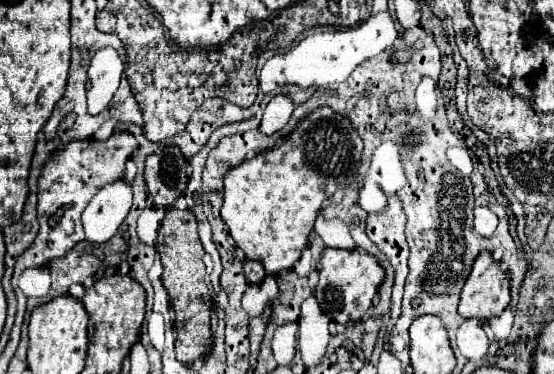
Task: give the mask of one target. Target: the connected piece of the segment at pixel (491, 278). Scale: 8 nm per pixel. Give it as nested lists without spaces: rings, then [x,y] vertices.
[[[489,252],[477,256],[473,270],[461,290],[459,314],[463,318],[477,318],[489,322],[501,316],[511,300],[509,278]]]

